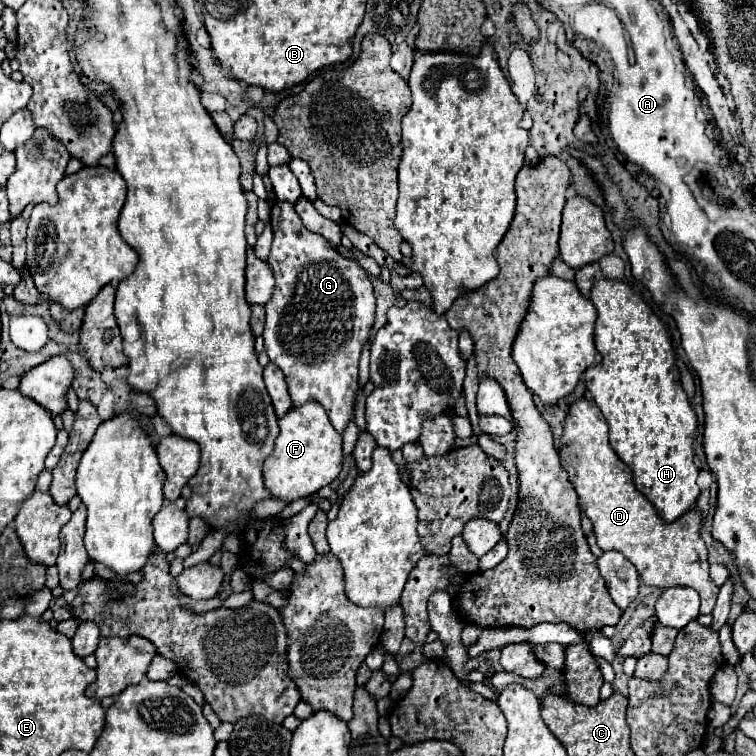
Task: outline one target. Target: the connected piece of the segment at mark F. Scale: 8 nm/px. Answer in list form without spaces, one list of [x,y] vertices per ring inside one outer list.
[[[307,402],[307,406],[291,408],[279,420],[279,436],[275,438],[275,448],[263,464],[265,488],[273,498],[293,502],[297,498],[307,498],[329,486],[341,472],[341,434],[331,426],[327,412],[319,402]]]

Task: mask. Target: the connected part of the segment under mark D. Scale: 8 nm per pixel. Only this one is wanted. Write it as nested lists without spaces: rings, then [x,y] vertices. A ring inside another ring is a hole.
[[[579,398],[569,406],[561,446],[561,466],[579,498],[581,512],[593,522],[601,550],[621,552],[639,572],[647,586],[671,588],[689,586],[701,596],[701,614],[711,614],[719,588],[709,576],[707,546],[699,536],[701,518],[693,508],[677,522],[667,524],[633,484],[631,470],[617,458],[609,444],[609,426],[593,400]]]

